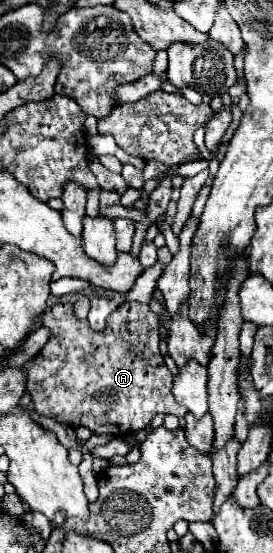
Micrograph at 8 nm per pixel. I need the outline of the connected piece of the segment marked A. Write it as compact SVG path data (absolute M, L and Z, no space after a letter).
M123 303L119 305L107 321L107 329L101 333L91 331L87 321L79 321L73 313L73 305L51 305L41 323L51 331L45 347L23 365L27 371L27 389L33 399L33 409L55 421L61 421L71 427L87 427L93 433L109 433L109 435L125 435L129 431L145 429L157 413L171 413L183 417L187 409L183 409L173 393L173 375L167 369L161 353L159 353L159 319L143 303Z

